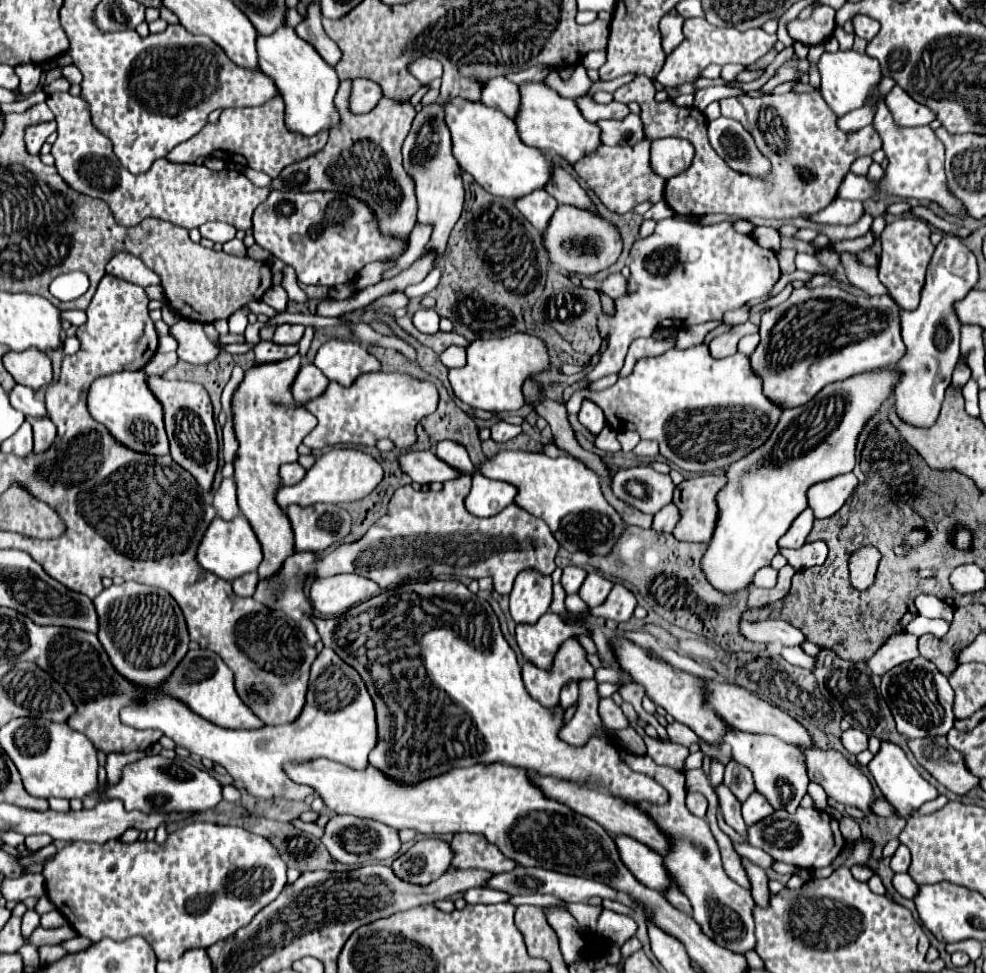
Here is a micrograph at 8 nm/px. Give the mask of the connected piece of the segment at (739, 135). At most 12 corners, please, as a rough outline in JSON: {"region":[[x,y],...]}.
{"region":[[730,118],[708,122],[716,154],[734,170],[762,176],[768,160]]}

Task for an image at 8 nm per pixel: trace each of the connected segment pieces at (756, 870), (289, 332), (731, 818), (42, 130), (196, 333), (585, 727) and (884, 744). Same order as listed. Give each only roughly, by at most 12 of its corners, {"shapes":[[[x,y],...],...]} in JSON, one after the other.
{"shapes":[[[742,858],[750,876],[754,902],[768,906],[768,876],[760,866]],[[300,324],[276,326],[276,344],[300,342],[304,326]],[[722,784],[714,786],[720,812],[742,836],[746,836],[740,800]],[[56,122],[28,126],[26,150],[38,154],[46,138],[56,130]],[[180,320],[170,328],[178,358],[212,362],[220,350],[202,324]],[[580,682],[574,718],[560,730],[568,744],[582,746],[596,730],[596,682]],[[880,742],[868,770],[906,818],[938,796],[898,744]]]}

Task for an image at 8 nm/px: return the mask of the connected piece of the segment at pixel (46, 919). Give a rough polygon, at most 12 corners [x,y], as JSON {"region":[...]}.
{"region":[[58,910],[40,916],[40,926],[60,928],[66,918]]}

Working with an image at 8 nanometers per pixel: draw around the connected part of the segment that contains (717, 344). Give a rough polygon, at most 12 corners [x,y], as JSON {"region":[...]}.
{"region":[[752,322],[736,326],[732,332],[716,336],[710,342],[714,358],[736,354],[738,340],[746,334],[756,334]]}

